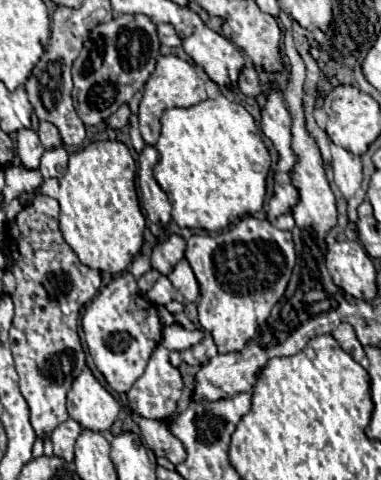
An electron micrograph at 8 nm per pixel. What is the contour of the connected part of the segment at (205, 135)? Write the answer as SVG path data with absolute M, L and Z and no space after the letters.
M218 96L190 108L166 110L160 122L162 130L156 144L160 162L154 166L154 178L166 192L172 204L172 220L180 228L202 228L208 232L218 232L224 230L230 222L262 210L270 170L270 154L262 138L256 134L258 128L244 106L230 102L226 96Z

